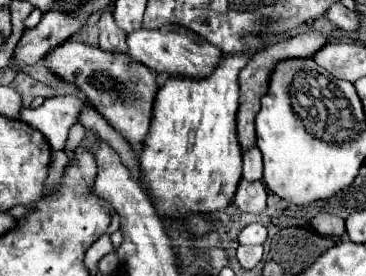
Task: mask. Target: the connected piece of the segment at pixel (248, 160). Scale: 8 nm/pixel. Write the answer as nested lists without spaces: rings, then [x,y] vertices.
[[[254,145],[244,151],[244,179],[248,181],[260,181],[262,179],[262,155],[260,149]]]

